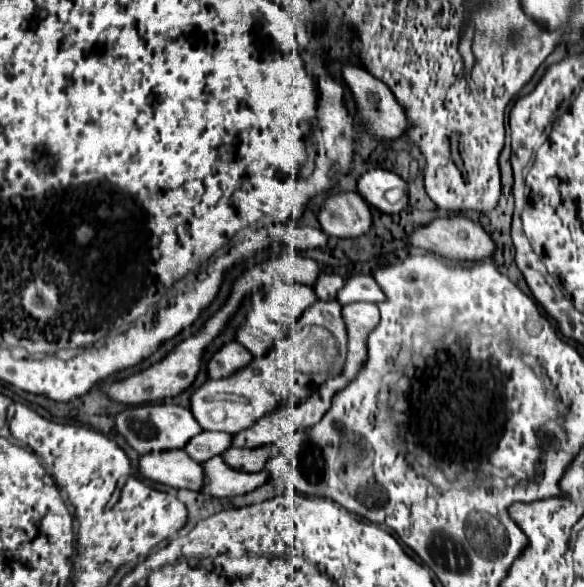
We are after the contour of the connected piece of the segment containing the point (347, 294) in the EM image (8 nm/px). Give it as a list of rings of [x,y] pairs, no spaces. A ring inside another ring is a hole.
[[[351,276],[345,280],[345,288],[337,296],[339,304],[351,304],[351,302],[373,302],[379,304],[385,300],[385,294],[375,284],[373,276]]]

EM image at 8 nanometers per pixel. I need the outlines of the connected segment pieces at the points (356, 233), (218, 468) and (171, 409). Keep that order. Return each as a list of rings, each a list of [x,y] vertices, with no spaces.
[[[355,192],[329,194],[317,214],[327,236],[359,238],[371,228],[369,204]]]
[[[215,456],[203,462],[203,468],[207,474],[207,486],[203,492],[209,496],[221,496],[221,498],[231,498],[231,496],[251,492],[253,488],[259,488],[261,484],[265,484],[265,480],[271,478],[269,472],[247,474],[247,472],[229,468],[221,456]]]
[[[143,404],[133,406],[115,416],[115,428],[117,432],[139,452],[165,452],[165,450],[183,450],[185,444],[203,432],[203,428],[197,424],[197,420],[191,416],[191,410],[175,406],[175,404]]]

